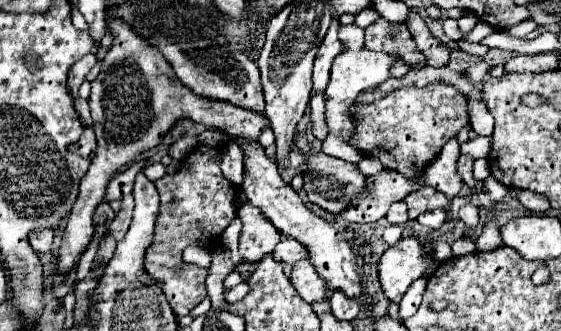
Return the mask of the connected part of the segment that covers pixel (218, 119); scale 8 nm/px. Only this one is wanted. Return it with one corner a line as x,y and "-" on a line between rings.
110,16
106,22
114,36
114,42
102,60
102,70
98,78
92,82
92,94
88,100
92,120
96,122
94,132
98,140
98,152
92,160
90,170
80,182
78,200
64,228
62,244
58,250
58,270
64,272
62,276
66,276
74,268
76,260
82,256
94,236
92,214
94,208
102,202
110,178
122,166
130,164
138,154
162,144
164,136
178,120
188,118
208,128
220,128
230,136
246,136
250,140
258,140
260,132
270,126
264,114
242,110
228,102
208,100
194,94
176,78
172,66
158,48
152,48
152,44
148,44
138,32
134,32
128,24
122,24
122,20

